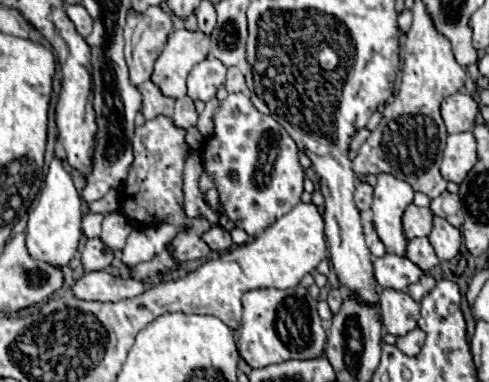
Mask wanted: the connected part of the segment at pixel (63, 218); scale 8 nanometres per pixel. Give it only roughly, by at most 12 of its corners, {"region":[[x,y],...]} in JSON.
{"region":[[54,158],[26,230],[34,260],[66,266],[82,234],[80,196]]}

